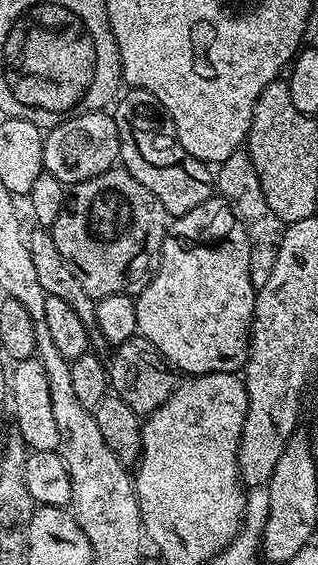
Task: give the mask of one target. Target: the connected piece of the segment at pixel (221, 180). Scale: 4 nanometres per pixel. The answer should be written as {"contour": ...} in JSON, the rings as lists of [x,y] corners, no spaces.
{"contour":[[[242,149],[231,153],[227,161],[223,161],[215,171],[215,191],[235,213],[235,217],[243,225],[247,233],[247,241],[251,249],[251,285],[262,287],[271,277],[271,269],[275,265],[275,257],[279,257],[279,245],[287,233],[287,224],[267,205],[267,197],[263,197],[263,189],[259,186],[259,177],[255,166],[251,165],[248,150]]]}

